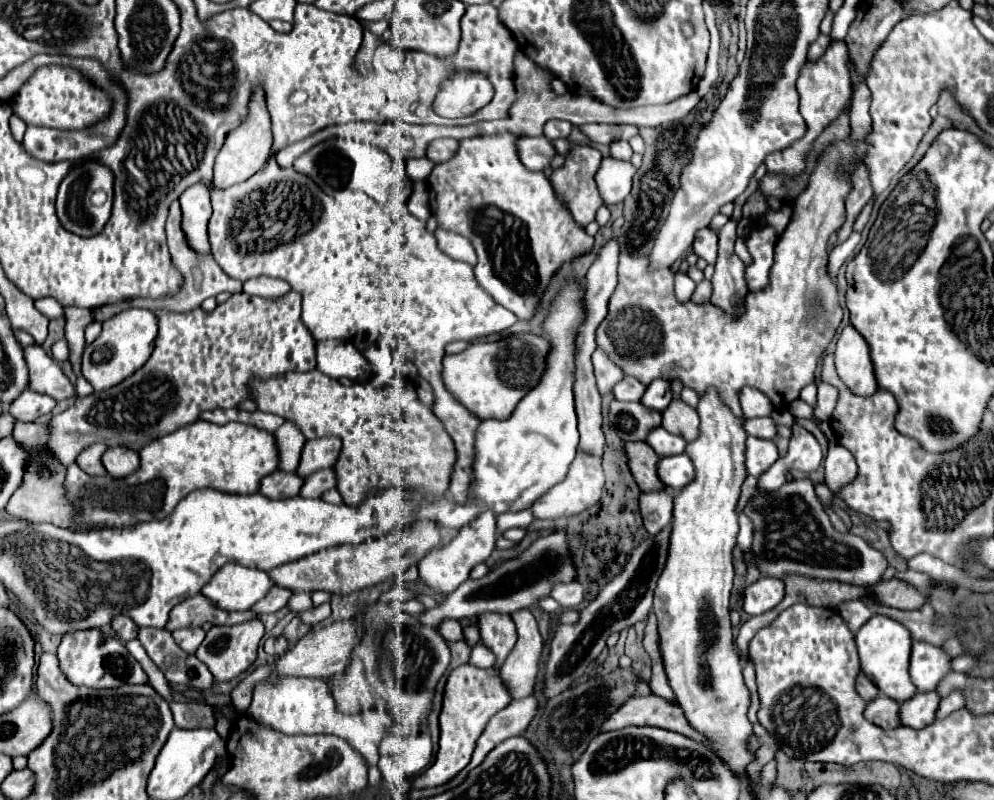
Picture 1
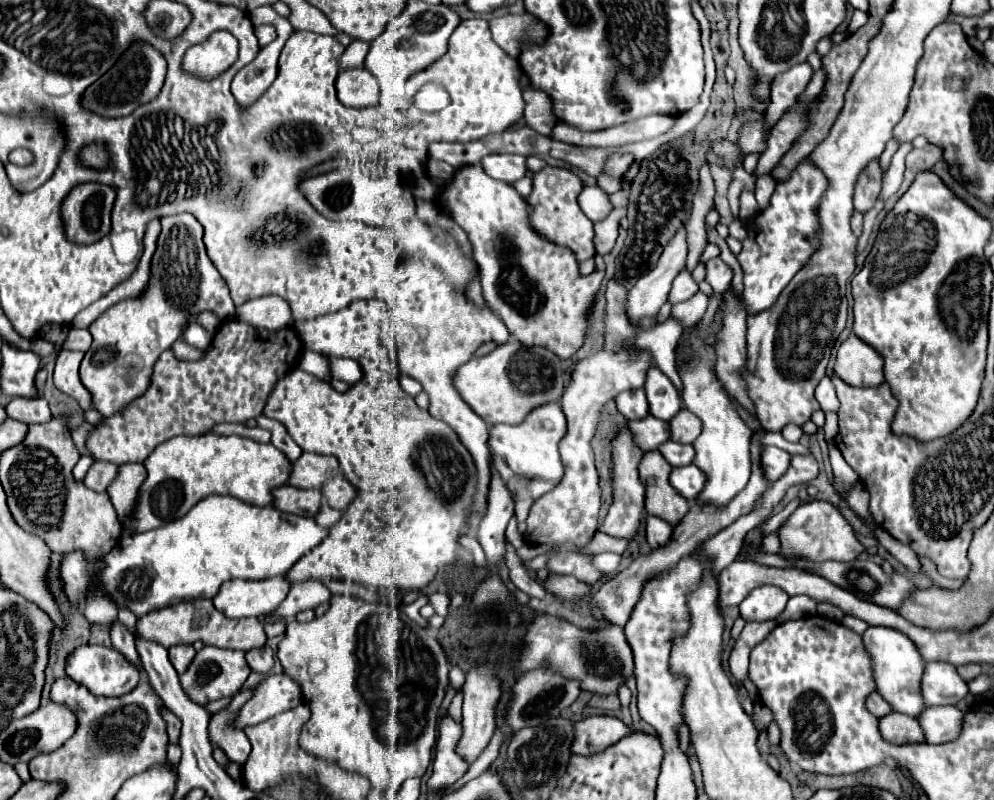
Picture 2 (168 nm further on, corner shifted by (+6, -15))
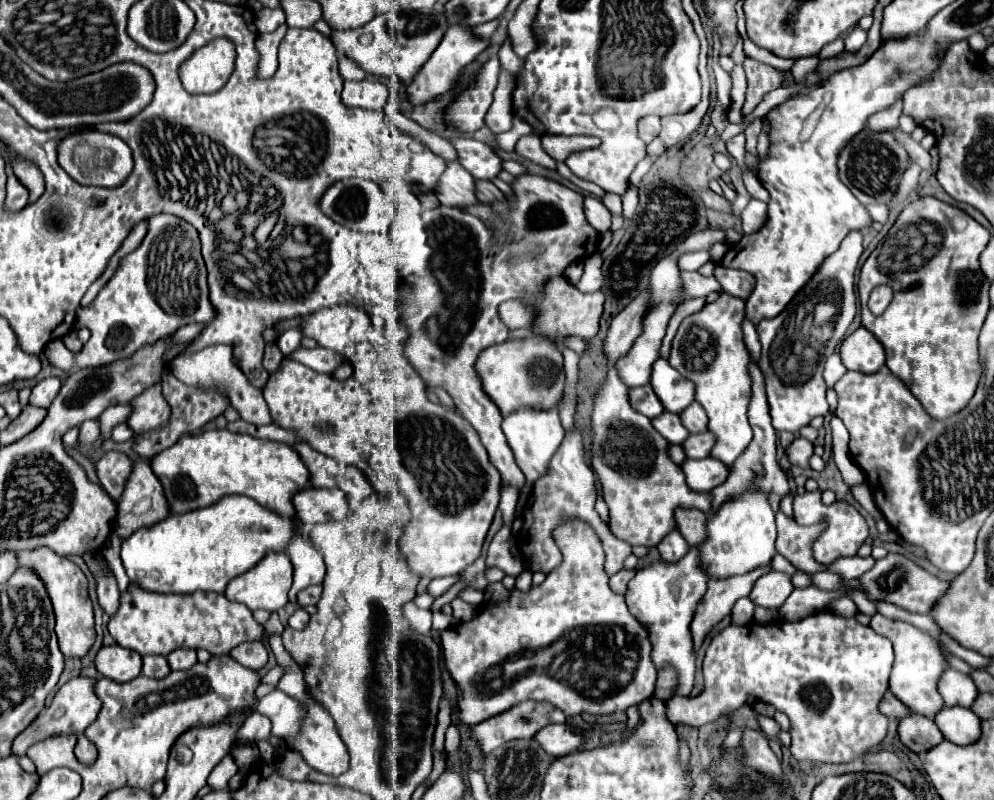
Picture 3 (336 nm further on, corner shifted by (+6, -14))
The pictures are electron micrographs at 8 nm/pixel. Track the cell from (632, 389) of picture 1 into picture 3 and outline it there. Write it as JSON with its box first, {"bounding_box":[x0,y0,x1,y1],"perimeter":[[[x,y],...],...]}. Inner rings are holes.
{"bounding_box":[630,384,664,418],"perimeter":[[[650,384],[630,390],[630,406],[636,412],[648,416],[648,418],[656,418],[656,416],[660,416],[664,412],[664,408],[662,408],[660,400],[656,398],[656,394],[654,394]]]}

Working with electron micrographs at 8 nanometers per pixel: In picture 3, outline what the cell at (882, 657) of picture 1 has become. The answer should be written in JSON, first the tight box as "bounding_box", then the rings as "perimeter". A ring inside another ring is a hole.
{"bounding_box":[870,612,944,718],"perimeter":[[[880,612],[872,616],[870,622],[872,630],[880,632],[882,636],[886,636],[892,646],[894,646],[894,664],[892,664],[892,672],[890,672],[890,692],[896,694],[896,698],[900,698],[900,702],[904,702],[904,706],[908,706],[910,712],[926,716],[926,718],[934,718],[936,712],[944,706],[938,690],[936,690],[936,682],[938,676],[944,670],[944,656],[938,648],[938,644],[920,628],[902,622],[902,620],[892,620],[882,616]]]}

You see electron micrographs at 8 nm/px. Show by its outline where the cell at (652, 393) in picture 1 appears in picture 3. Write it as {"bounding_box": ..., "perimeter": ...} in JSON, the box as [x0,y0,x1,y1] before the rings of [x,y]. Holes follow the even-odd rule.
{"bounding_box":[650,358,694,414],"perimeter":[[[658,358],[654,362],[650,384],[666,412],[680,414],[694,400],[694,384],[690,380],[682,378],[668,364],[666,358]]]}

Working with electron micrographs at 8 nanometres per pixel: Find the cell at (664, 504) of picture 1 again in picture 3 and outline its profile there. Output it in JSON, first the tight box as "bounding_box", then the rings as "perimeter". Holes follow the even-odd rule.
{"bounding_box":[656,530,688,562],"perimeter":[[[672,530],[668,536],[664,536],[664,540],[656,548],[658,548],[662,560],[674,562],[688,552],[688,542],[682,538],[682,534],[678,530]]]}

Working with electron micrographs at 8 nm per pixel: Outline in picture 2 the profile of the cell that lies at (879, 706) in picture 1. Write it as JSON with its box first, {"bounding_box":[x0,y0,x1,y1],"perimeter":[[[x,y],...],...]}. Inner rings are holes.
{"bounding_box":[880,713,924,745],"perimeter":[[[890,713],[880,719],[880,733],[894,745],[924,743],[924,731],[916,717],[904,713]]]}

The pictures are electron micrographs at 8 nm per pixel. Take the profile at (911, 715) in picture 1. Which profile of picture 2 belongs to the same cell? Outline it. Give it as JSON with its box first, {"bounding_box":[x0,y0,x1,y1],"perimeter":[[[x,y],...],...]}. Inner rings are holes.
{"bounding_box":[918,707,964,743],"perimeter":[[[928,707],[918,719],[924,727],[926,743],[946,743],[960,735],[964,711],[958,707]]]}

